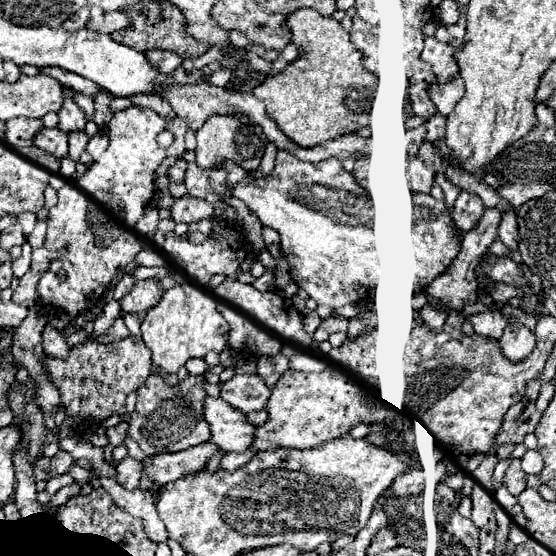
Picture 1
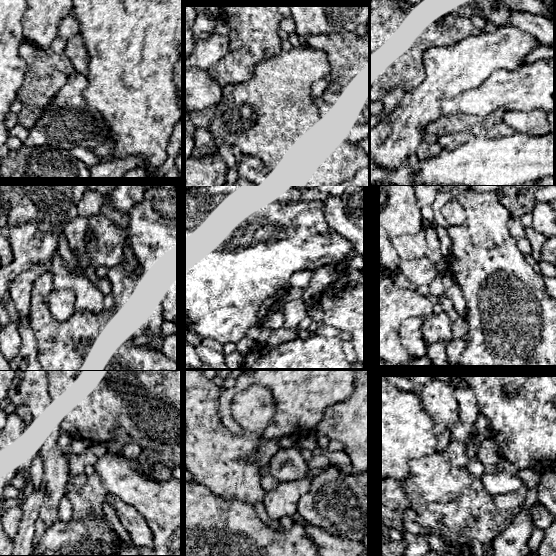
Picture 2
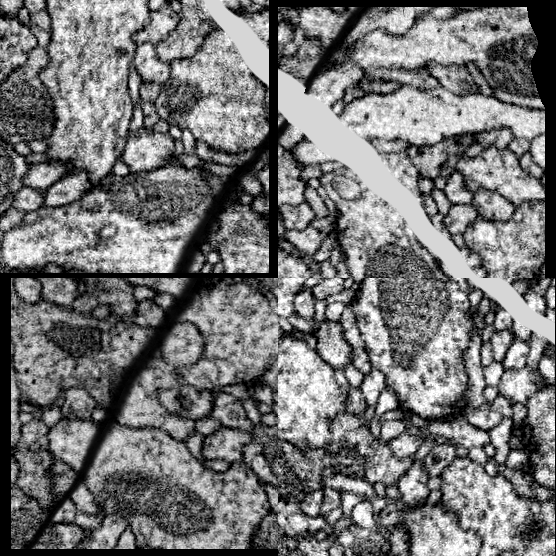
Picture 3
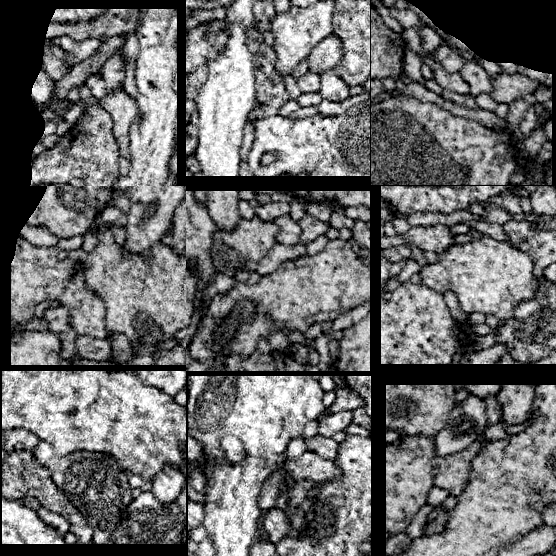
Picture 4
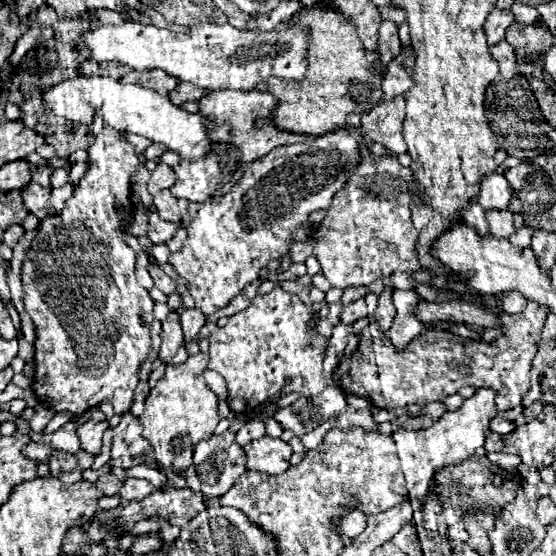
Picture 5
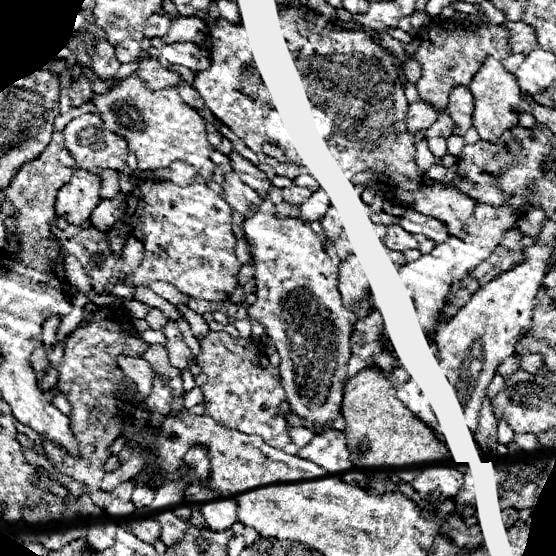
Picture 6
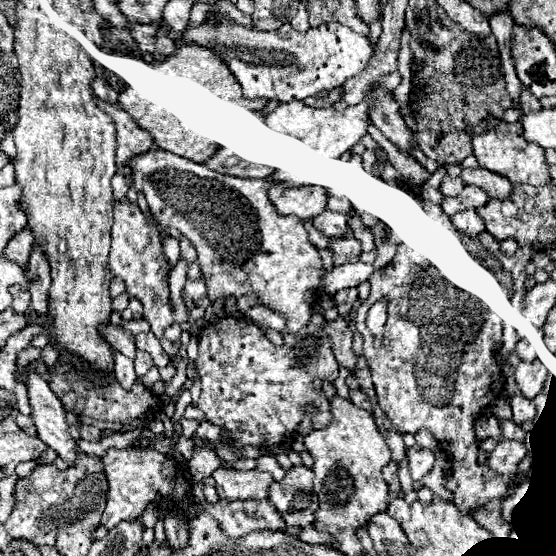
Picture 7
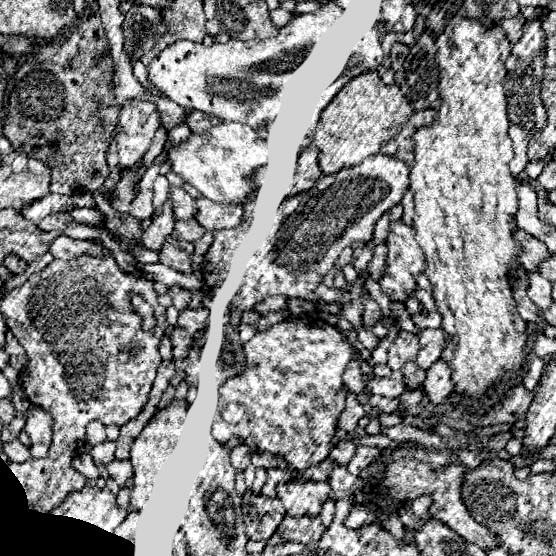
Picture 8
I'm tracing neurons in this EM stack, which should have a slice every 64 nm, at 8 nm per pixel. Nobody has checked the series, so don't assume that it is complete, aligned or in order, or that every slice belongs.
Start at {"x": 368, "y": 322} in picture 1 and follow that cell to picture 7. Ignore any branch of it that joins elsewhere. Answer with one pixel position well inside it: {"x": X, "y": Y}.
{"x": 142, "y": 361}

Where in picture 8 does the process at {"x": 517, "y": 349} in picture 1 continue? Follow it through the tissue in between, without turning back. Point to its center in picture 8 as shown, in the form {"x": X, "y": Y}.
{"x": 540, "y": 290}

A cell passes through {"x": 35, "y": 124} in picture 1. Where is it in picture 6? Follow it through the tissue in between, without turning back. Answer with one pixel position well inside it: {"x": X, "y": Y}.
{"x": 459, "y": 103}

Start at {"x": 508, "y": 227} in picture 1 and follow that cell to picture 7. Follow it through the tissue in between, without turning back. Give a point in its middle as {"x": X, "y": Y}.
{"x": 18, "y": 250}

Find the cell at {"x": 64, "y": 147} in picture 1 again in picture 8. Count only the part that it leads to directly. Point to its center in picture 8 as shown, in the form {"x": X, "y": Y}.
{"x": 64, "y": 247}

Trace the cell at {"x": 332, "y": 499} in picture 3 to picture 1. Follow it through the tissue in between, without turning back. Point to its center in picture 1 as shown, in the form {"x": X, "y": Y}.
{"x": 116, "y": 437}

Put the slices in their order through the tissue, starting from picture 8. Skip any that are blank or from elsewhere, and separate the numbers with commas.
8, 7, 6, 5, 4, 3, 2, 1

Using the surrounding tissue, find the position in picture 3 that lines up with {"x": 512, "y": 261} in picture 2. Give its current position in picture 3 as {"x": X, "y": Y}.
{"x": 408, "y": 237}

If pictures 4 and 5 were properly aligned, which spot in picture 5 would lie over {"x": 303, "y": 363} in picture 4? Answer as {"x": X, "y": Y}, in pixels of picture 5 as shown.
{"x": 307, "y": 257}

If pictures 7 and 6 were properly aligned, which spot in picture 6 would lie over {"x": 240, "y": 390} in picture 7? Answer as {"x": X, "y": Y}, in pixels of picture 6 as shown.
{"x": 175, "y": 242}

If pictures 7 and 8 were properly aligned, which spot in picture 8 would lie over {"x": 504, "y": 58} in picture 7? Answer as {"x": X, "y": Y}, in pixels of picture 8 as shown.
{"x": 10, "y": 92}

